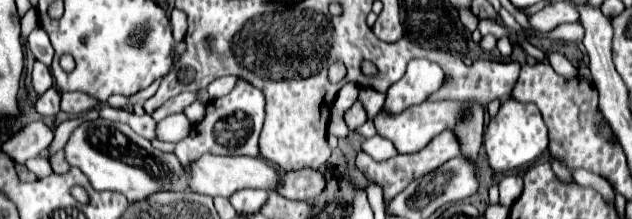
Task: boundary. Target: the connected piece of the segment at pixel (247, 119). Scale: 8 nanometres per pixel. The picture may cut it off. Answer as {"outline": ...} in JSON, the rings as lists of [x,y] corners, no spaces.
{"outline":[[[238,78],[230,94],[208,102],[204,120],[192,128],[192,134],[188,134],[188,138],[176,144],[174,154],[182,164],[194,162],[206,152],[224,156],[226,154],[258,156],[258,136],[262,130],[262,122],[264,122],[264,94],[258,88]]]}

